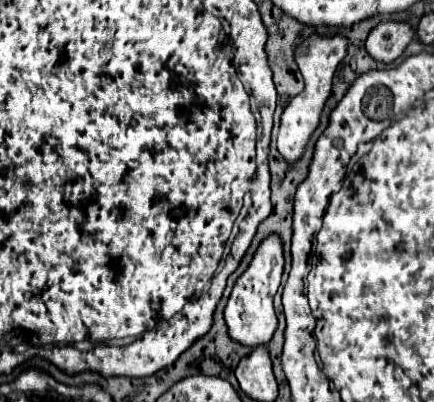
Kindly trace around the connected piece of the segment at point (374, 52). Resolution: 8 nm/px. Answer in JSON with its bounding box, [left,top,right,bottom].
[365,21,413,63]

